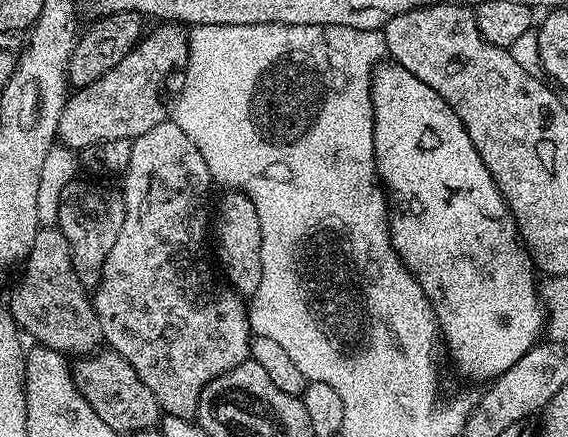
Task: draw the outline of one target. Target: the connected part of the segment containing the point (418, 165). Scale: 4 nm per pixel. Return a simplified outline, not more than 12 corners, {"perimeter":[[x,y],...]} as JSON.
{"perimeter":[[370,81],[394,250],[466,377],[544,333],[536,266],[464,123]]}

